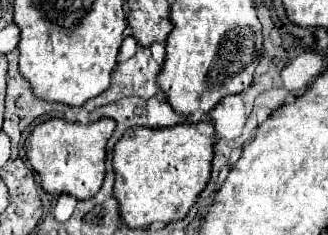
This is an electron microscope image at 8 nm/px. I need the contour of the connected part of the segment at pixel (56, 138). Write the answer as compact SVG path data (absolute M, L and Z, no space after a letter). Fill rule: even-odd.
M49 119L37 125L25 141L27 161L41 177L41 187L47 193L69 193L77 199L97 195L105 177L105 145L115 129L113 119L99 119L89 125L69 123L65 119Z

